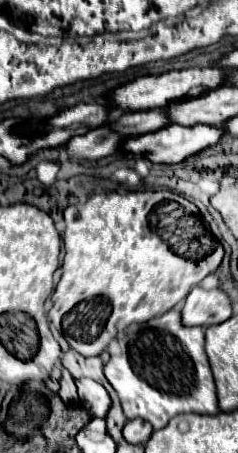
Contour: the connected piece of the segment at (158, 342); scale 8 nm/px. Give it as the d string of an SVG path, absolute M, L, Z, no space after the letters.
M170 309L168 313L158 315L146 323L130 325L118 339L118 353L114 353L106 363L104 375L108 383L116 389L126 419L140 417L148 421L154 429L162 429L172 417L182 413L214 415L220 411L216 403L216 387L214 387L212 371L204 353L204 329L184 327L180 323L180 309Z

